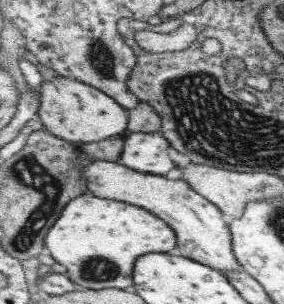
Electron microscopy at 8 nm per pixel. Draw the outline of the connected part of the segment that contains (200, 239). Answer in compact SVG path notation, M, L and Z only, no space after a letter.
M82 153L78 161L84 165L84 177L92 194L100 198L124 200L136 204L169 222L178 236L177 246L180 255L185 255L186 258L194 256L198 258L198 262L206 262L206 266L214 266L214 270L222 270L224 274L244 270L240 259L234 254L233 233L222 216L222 210L198 194L186 180L177 176L138 172L118 161L89 159Z

